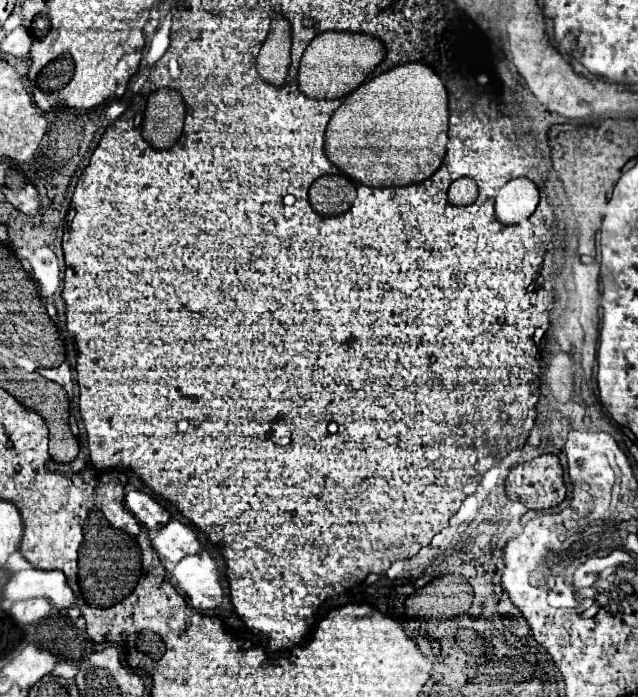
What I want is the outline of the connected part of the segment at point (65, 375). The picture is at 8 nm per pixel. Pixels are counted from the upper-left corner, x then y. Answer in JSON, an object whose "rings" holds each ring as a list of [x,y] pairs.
{"rings":[[[66,361],[60,367],[44,369],[44,377],[50,379],[50,381],[60,383],[64,389],[72,389],[72,373],[70,373],[70,365]]]}

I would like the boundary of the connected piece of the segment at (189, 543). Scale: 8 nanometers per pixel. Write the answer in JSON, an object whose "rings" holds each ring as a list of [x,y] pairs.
{"rings":[[[176,519],[168,521],[162,529],[154,531],[150,543],[160,559],[174,563],[178,563],[186,555],[194,555],[202,551],[202,543],[198,541],[196,533],[188,525]]]}

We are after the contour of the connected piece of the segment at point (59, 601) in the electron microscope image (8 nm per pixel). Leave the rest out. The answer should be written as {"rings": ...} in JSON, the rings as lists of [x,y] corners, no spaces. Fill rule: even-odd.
{"rings":[[[34,567],[10,575],[8,583],[2,587],[2,597],[12,603],[44,597],[52,607],[60,609],[74,605],[74,593],[62,571],[40,571]]]}

